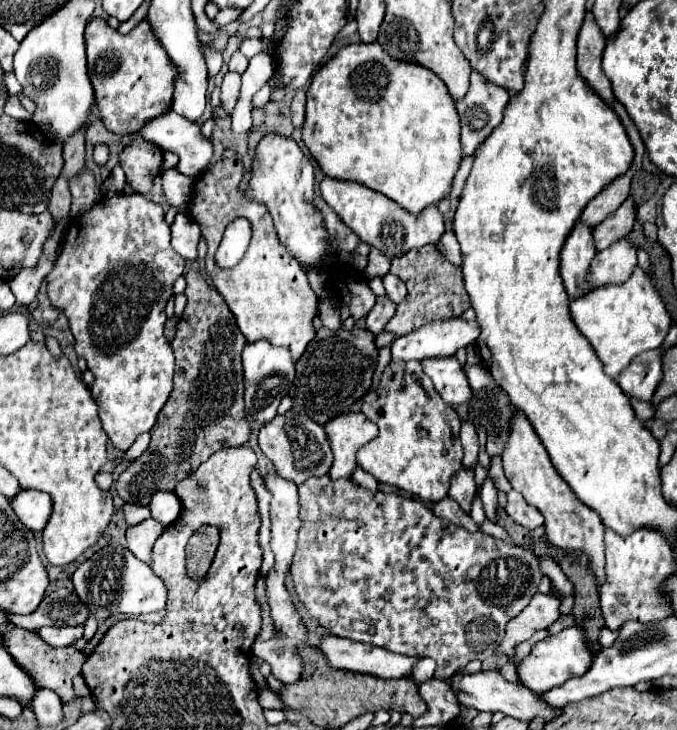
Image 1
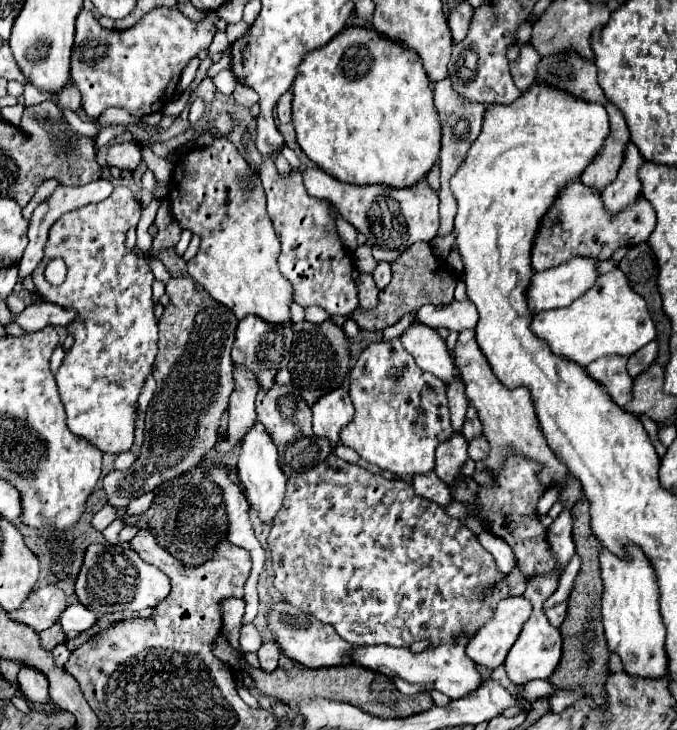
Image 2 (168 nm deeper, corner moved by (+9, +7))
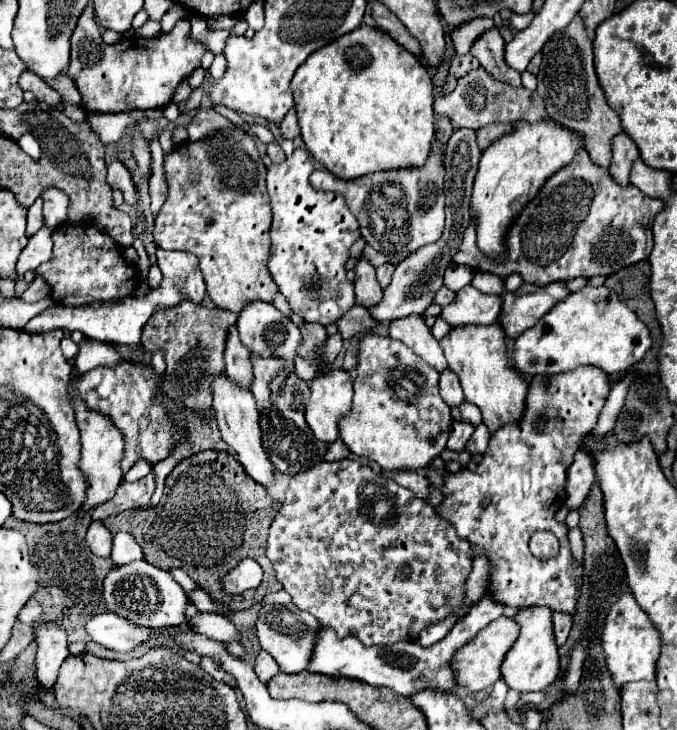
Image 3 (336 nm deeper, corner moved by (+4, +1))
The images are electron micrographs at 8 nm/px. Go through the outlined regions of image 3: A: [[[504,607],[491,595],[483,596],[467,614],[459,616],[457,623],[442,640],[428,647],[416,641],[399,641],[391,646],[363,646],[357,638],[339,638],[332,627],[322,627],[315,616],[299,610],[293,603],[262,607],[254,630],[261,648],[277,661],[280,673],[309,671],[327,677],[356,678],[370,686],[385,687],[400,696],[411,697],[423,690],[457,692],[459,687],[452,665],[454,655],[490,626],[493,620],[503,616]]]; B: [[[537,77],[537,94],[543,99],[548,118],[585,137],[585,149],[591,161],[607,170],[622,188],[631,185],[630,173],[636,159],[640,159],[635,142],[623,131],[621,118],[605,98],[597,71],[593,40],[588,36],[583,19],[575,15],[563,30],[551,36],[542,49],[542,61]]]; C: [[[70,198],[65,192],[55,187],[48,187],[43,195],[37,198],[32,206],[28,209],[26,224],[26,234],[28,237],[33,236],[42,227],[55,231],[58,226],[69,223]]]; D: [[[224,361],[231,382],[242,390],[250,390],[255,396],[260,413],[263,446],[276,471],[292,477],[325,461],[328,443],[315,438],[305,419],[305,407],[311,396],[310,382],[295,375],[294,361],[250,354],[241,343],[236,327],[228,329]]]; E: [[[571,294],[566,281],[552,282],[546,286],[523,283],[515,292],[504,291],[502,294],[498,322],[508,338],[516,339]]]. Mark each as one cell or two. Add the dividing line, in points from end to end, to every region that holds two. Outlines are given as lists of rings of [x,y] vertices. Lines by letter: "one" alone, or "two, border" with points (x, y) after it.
A: two, border (322, 627), (311, 650), (311, 659), (307, 664), (308, 670)
B: two, border (623, 132), (619, 133), (612, 140), (611, 161), (608, 170)
C: two, border (40, 196), (41, 211), (44, 226)
D: two, border (250, 354), (252, 375), (250, 389)
E: one

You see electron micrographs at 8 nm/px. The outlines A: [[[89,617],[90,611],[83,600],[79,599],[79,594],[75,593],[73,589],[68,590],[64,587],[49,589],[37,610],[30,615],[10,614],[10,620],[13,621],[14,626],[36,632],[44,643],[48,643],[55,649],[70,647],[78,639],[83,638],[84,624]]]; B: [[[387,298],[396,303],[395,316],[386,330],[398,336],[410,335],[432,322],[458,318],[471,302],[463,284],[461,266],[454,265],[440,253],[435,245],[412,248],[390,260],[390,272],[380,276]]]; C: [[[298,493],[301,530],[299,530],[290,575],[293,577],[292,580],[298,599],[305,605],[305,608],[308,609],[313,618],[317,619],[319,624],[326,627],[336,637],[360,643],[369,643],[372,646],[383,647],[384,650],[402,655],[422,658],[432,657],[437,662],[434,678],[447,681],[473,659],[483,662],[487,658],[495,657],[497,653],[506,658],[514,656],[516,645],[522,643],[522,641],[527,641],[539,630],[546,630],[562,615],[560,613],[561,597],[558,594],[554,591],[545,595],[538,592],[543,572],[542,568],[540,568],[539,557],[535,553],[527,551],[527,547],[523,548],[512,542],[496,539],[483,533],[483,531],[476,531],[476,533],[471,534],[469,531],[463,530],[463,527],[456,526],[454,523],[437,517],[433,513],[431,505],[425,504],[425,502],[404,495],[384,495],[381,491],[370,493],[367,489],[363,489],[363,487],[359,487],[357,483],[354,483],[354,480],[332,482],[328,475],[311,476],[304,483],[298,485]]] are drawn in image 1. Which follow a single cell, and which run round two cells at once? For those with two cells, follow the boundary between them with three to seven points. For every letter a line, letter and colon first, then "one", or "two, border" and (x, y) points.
A: two, border (83, 626), (44, 625), (35, 631)
B: two, border (390, 272), (406, 287), (406, 296), (401, 302), (396, 304)
C: two, border (537, 591), (528, 603), (506, 624), (502, 639), (497, 645), (497, 652)

